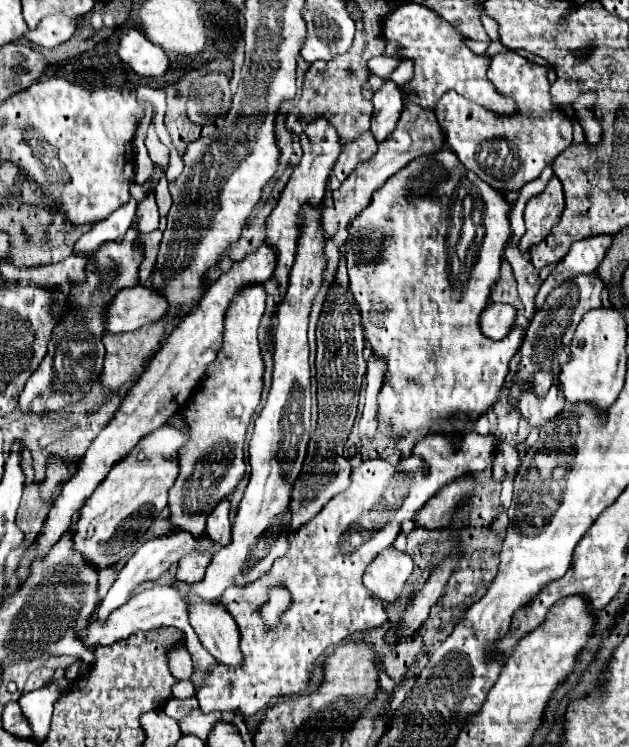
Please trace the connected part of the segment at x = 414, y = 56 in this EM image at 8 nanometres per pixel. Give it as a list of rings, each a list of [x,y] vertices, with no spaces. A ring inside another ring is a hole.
[[[410,2],[400,4],[388,14],[388,20],[384,22],[384,34],[388,38],[388,46],[384,52],[386,56],[414,62],[414,76],[410,80],[410,88],[414,88],[414,94],[420,98],[422,108],[434,108],[444,92],[456,90],[458,94],[470,96],[472,102],[486,106],[496,114],[512,115],[516,112],[514,100],[498,94],[486,76],[492,56],[474,54],[466,46],[464,34],[460,34],[458,28],[436,16],[432,10]]]

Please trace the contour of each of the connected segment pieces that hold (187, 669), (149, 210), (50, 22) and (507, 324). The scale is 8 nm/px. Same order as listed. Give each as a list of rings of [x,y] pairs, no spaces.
[[[184,644],[168,650],[168,668],[172,672],[172,676],[176,676],[176,680],[190,680],[192,676],[192,658],[186,650]]]
[[[150,194],[146,196],[142,202],[138,202],[138,210],[136,214],[140,216],[138,228],[142,234],[152,232],[158,228],[158,206],[156,206],[156,198]]]
[[[48,16],[38,24],[36,30],[28,30],[24,34],[24,40],[28,40],[30,44],[34,44],[38,48],[54,48],[54,46],[70,40],[70,36],[76,32],[76,28],[78,28],[78,18]]]
[[[488,304],[480,314],[480,330],[490,340],[502,340],[516,320],[516,310],[510,304]]]

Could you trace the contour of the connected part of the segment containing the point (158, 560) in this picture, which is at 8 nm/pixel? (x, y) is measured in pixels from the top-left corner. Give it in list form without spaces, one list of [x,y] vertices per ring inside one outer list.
[[[172,532],[170,536],[152,538],[152,540],[144,542],[144,544],[138,548],[138,552],[126,562],[126,566],[122,568],[122,572],[118,574],[116,582],[114,582],[112,588],[108,590],[104,602],[98,606],[96,614],[104,620],[114,608],[118,608],[120,604],[124,604],[124,602],[130,598],[130,592],[132,592],[138,584],[142,584],[142,582],[146,582],[146,580],[156,580],[160,574],[164,574],[172,564],[176,564],[182,556],[190,554],[192,550],[198,550],[198,552],[210,550],[210,552],[212,552],[212,550],[214,550],[214,542],[212,542],[210,538],[206,538],[206,536],[202,536],[202,538],[194,538],[194,536],[190,536],[188,532]]]

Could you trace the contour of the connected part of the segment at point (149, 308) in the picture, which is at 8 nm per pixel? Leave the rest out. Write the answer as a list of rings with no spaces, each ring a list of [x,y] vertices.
[[[146,286],[124,288],[118,292],[114,302],[108,308],[106,330],[112,334],[134,332],[142,326],[148,326],[164,318],[170,310],[168,300],[158,290]]]

